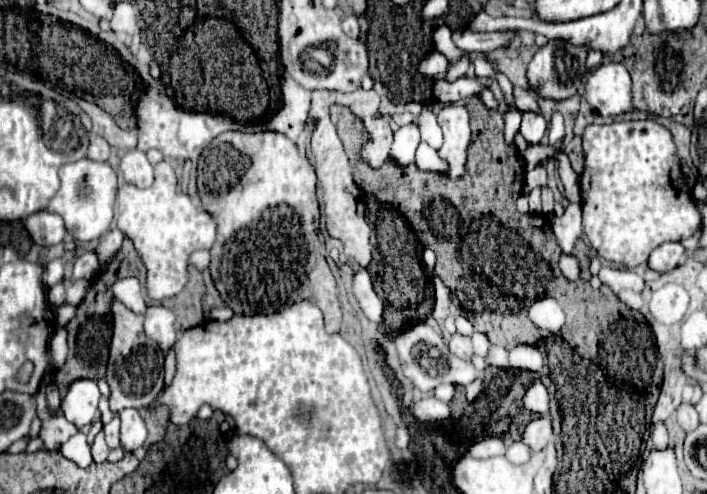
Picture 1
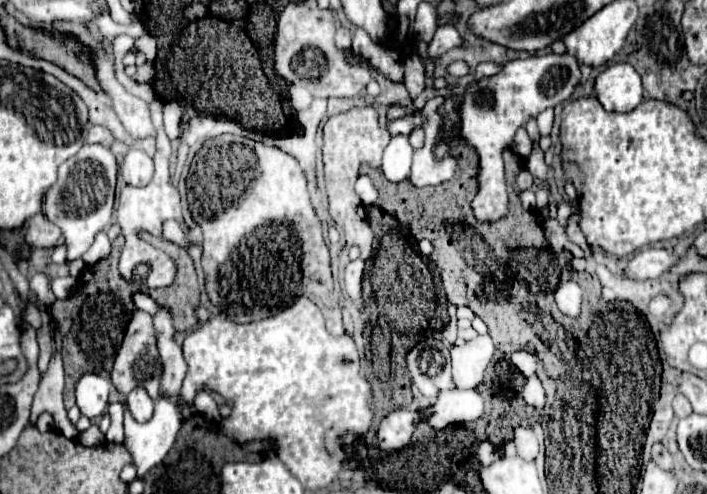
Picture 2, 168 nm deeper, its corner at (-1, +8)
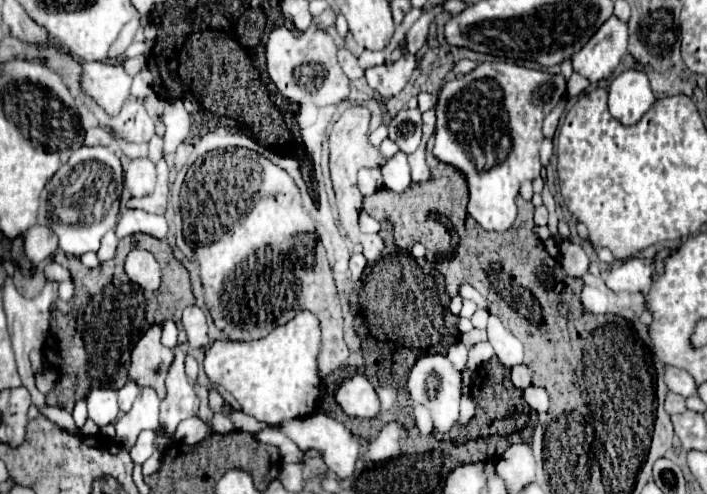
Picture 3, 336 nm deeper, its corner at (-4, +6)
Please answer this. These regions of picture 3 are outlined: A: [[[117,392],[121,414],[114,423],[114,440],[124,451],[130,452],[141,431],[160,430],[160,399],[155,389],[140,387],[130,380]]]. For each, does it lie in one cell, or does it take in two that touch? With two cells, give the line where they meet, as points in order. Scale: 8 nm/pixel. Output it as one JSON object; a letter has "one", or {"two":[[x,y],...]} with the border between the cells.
{"A":{"two":[[140,387],[130,407],[121,413]]}}

